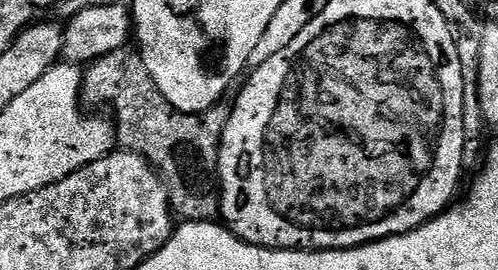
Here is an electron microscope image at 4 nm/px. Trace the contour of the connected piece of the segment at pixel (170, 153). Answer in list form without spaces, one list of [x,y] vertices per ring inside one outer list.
[[[129,46],[101,56],[84,69],[81,98],[86,105],[106,104],[107,107],[113,108],[111,116],[117,129],[118,145],[126,152],[139,154],[161,173],[161,180],[165,184],[165,189],[169,191],[169,207],[172,208],[174,217],[185,222],[218,219],[221,211],[221,193],[217,167],[223,130],[227,126],[231,111],[228,103],[216,104],[213,108],[208,108],[206,112],[199,113],[175,110],[175,106],[171,106],[171,102],[167,102],[167,98],[159,94],[147,66],[143,66],[140,51]]]

